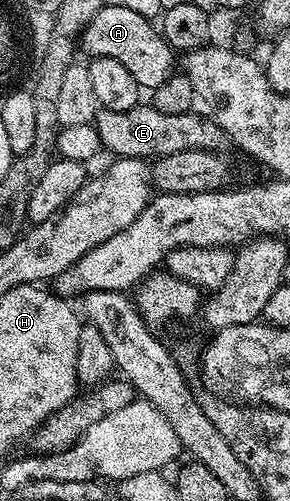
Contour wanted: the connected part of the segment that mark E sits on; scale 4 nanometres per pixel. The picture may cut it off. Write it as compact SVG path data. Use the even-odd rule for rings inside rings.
M139 104L128 108L128 112L112 112L111 110L99 109L98 114L94 117L92 125L96 128L96 132L100 136L102 141L102 150L108 152L111 150L111 155L117 156L119 158L141 158L143 160L153 160L155 158L160 158L164 154L171 154L172 152L184 152L185 150L218 150L221 147L221 142L224 142L224 135L222 130L215 124L213 118L209 116L203 116L201 118L198 112L191 112L188 114L181 114L180 116L168 116L168 112L160 112L152 104Z

